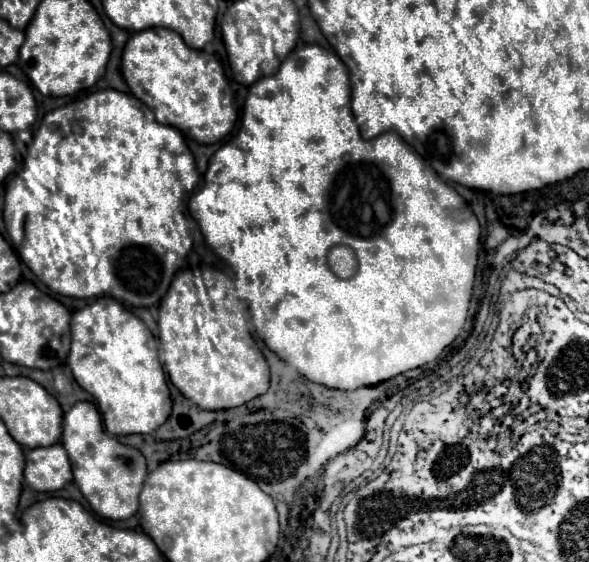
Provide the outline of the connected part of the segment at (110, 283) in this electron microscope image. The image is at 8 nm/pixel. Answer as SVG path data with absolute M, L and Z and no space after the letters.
M116 89L92 91L64 107L50 111L42 119L38 131L34 133L32 143L28 145L24 158L24 169L16 177L12 177L6 187L6 203L4 203L6 231L22 261L30 267L30 271L40 281L46 281L44 285L48 289L52 289L54 293L78 297L78 299L110 295L122 303L128 303L128 307L152 307L152 305L158 305L160 299L166 295L174 273L182 267L188 251L192 249L190 227L184 217L184 201L186 201L186 193L197 187L199 178L194 157L192 157L190 149L186 147L182 133L176 127L158 123L154 119L154 113L144 103L140 103L140 99L136 99L130 93L122 93Z

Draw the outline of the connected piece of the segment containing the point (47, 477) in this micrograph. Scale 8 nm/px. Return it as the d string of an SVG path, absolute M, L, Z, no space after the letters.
M38 447L26 451L24 483L34 491L58 491L72 481L72 467L64 447Z

